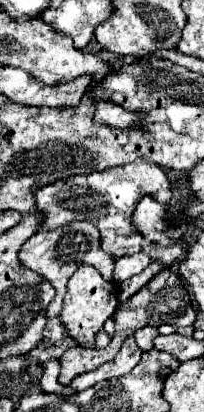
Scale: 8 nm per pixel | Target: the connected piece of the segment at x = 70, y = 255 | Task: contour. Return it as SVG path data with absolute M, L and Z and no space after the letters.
M74 220L74 222L68 222L68 224L64 224L60 228L54 228L54 230L40 230L40 232L36 232L22 246L18 256L20 256L20 262L26 268L38 272L40 276L44 276L56 288L56 296L54 296L54 300L49 304L46 311L48 318L54 318L54 316L60 314L62 300L64 300L64 294L66 294L66 282L78 270L80 262L82 264L92 264L98 270L112 270L112 272L114 272L114 262L116 262L116 258L112 254L102 252L98 228L92 226L86 220Z

